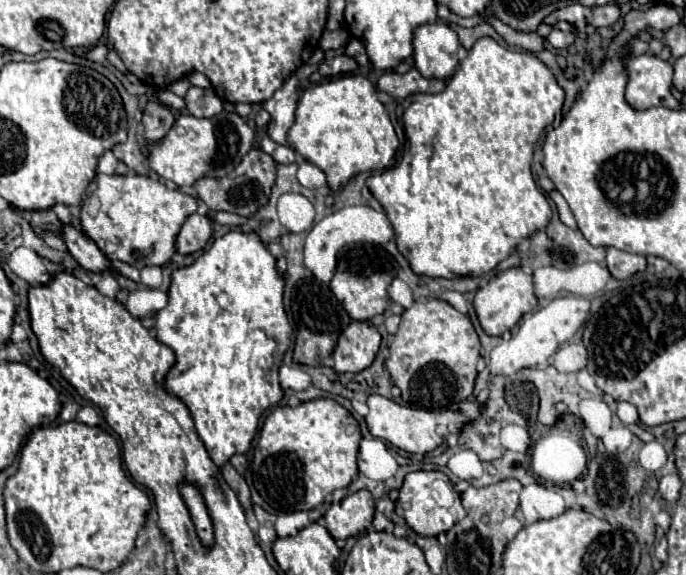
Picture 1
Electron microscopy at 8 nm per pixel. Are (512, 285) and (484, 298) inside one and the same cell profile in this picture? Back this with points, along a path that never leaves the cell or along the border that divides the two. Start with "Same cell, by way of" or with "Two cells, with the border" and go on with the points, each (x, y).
Same cell, by way of (512, 286)

